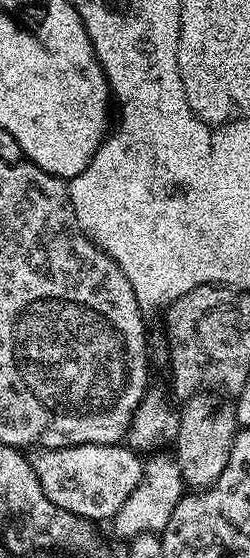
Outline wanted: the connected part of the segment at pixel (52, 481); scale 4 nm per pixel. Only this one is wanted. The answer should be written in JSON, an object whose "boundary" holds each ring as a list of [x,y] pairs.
{"boundary":[[[85,443],[60,449],[40,449],[30,454],[29,460],[41,483],[41,491],[49,495],[53,504],[82,517],[88,523],[110,522],[115,513],[121,511],[121,503],[125,503],[125,499],[129,499],[129,495],[133,495],[141,483],[145,464],[140,454],[123,443]]]}

